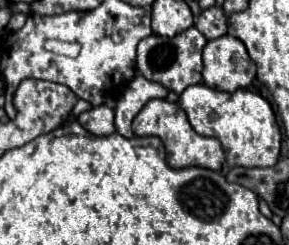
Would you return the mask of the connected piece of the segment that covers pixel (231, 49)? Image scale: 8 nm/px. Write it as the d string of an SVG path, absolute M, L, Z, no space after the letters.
M224 35L206 43L202 51L204 83L212 89L234 93L248 87L256 77L256 65L244 43L232 35Z

